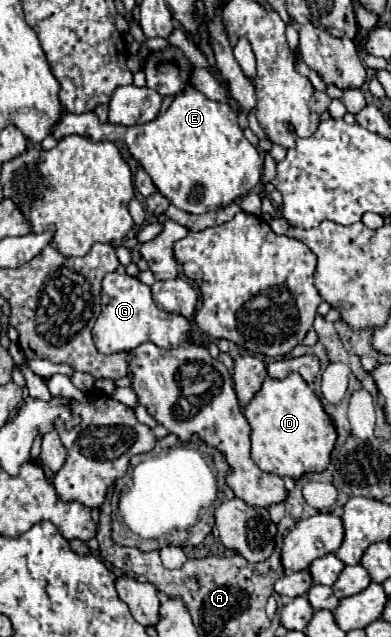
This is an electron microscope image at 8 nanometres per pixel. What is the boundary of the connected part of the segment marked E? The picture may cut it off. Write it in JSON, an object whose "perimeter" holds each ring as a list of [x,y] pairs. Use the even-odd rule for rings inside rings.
{"perimeter":[[[188,88],[184,94],[178,94],[162,116],[142,126],[100,124],[94,112],[62,112],[62,118],[52,126],[52,134],[56,140],[70,134],[82,136],[90,142],[122,140],[152,178],[158,192],[166,196],[170,204],[190,214],[220,210],[240,196],[246,196],[262,178],[262,158],[244,138],[232,108],[228,104],[208,100],[196,88]]]}

